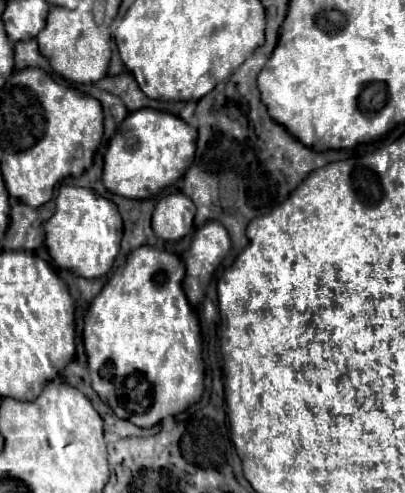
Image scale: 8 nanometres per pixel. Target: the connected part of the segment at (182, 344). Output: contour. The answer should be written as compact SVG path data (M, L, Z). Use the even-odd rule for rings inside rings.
M143 245L129 253L125 267L109 278L85 315L83 343L93 389L119 419L127 419L139 427L153 427L169 415L183 413L189 405L197 403L205 391L199 321L183 293L184 278L185 265L179 256Z

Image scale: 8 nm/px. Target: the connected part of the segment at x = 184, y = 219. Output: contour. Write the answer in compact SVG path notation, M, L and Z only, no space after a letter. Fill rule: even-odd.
M183 195L163 197L153 213L153 231L165 241L177 241L191 231L191 221L195 215L193 201Z

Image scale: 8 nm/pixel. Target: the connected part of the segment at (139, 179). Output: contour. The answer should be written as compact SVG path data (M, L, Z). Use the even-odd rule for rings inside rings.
M139 109L129 113L111 137L103 165L103 185L121 197L151 199L163 187L173 185L193 163L197 129L171 113Z

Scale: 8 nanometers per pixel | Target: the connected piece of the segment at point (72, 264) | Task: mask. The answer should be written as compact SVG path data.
M71 185L59 187L55 203L55 215L45 223L45 245L53 261L59 267L87 279L107 275L119 253L119 243L123 237L123 221L115 203L97 195L91 189Z

